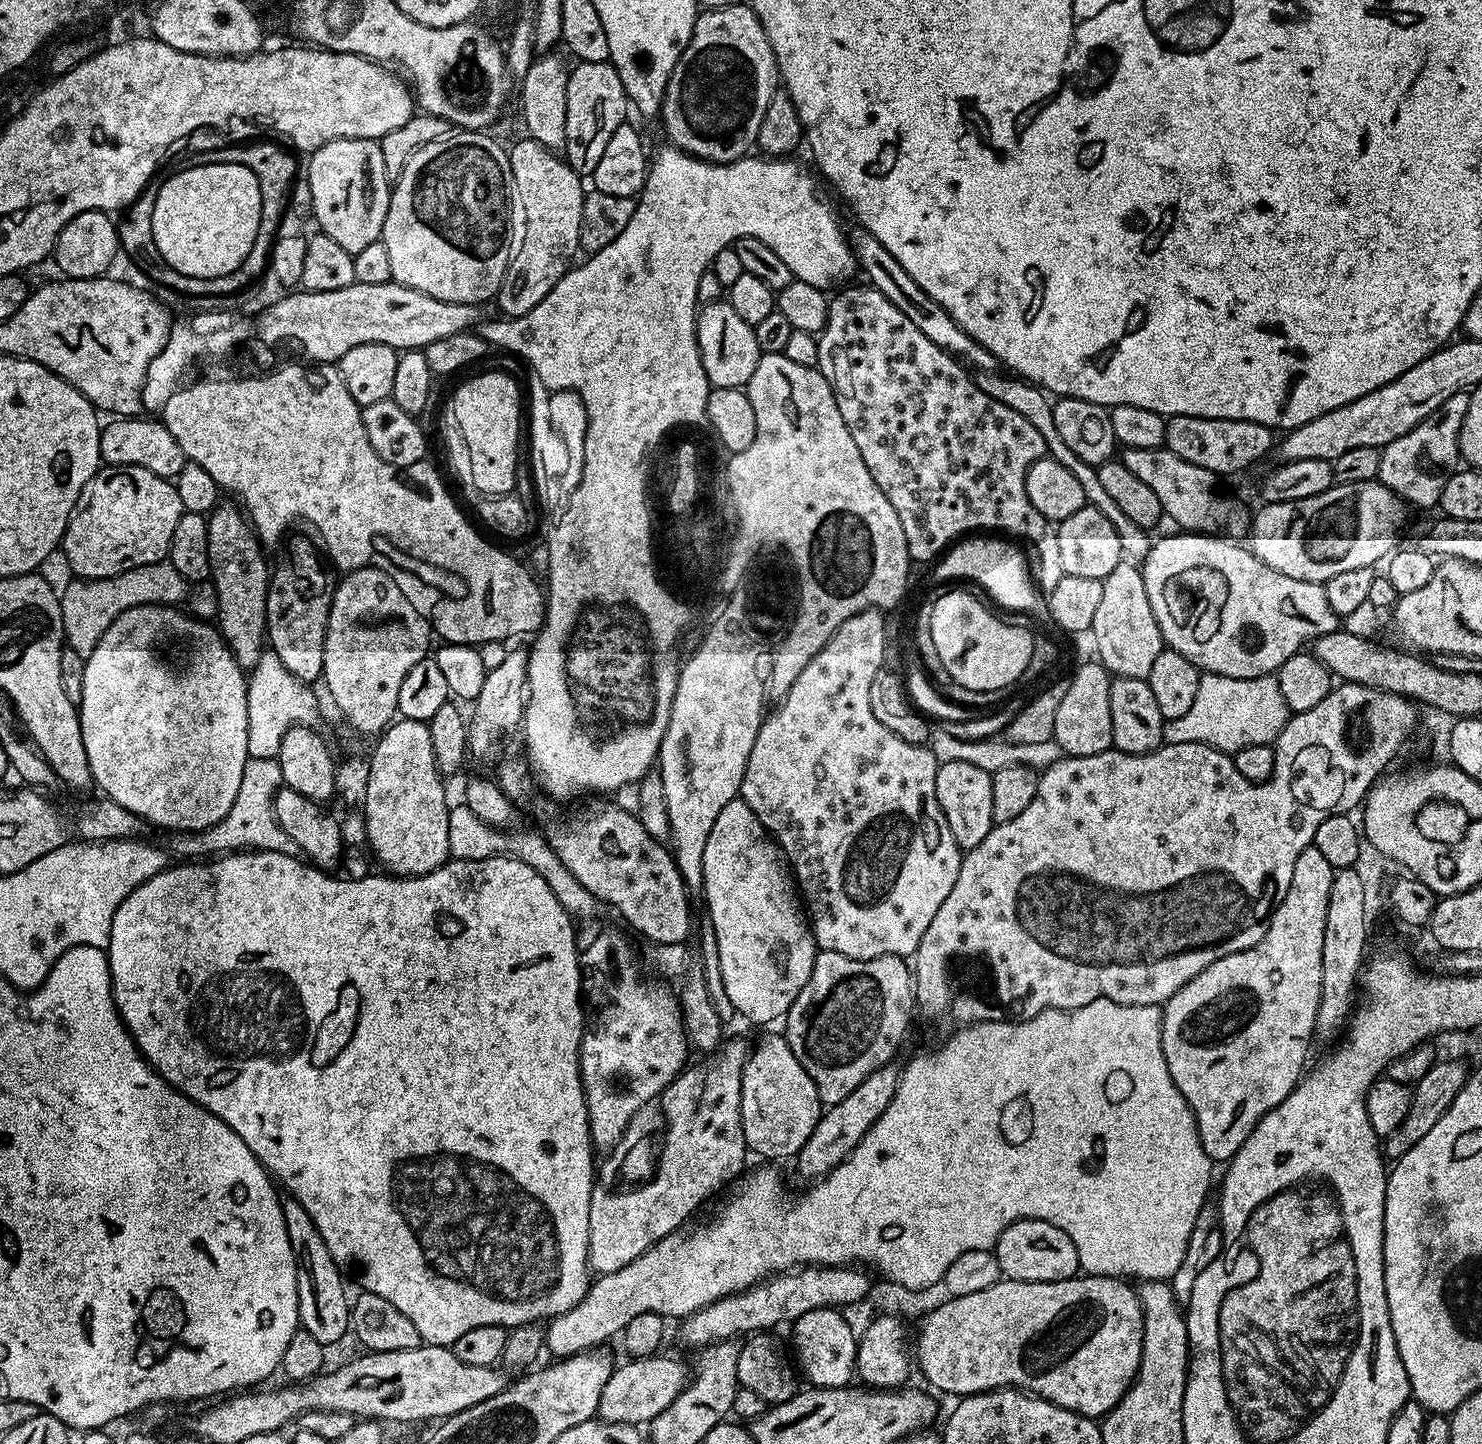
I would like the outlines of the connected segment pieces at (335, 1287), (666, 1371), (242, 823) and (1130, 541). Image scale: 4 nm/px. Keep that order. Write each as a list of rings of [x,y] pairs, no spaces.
[[[285,1195],[281,1199],[282,1218],[286,1218],[286,1234],[290,1238],[290,1250],[294,1250],[296,1259],[296,1281],[298,1282],[298,1310],[300,1311],[300,1327],[305,1328],[318,1342],[326,1346],[336,1344],[350,1332],[350,1296],[344,1293],[342,1270],[334,1262],[330,1250],[326,1250],[326,1242],[322,1242],[322,1234],[318,1234],[318,1226],[314,1226],[314,1218],[306,1214],[306,1206],[294,1197]]]
[[[665,1354],[641,1356],[629,1359],[629,1364],[613,1367],[606,1386],[602,1386],[602,1398],[598,1398],[598,1416],[608,1424],[647,1425],[678,1394],[684,1389],[690,1379],[689,1369],[684,1369],[676,1360],[671,1360]]]
[[[249,766],[244,768],[242,782],[238,786],[238,798],[234,798],[234,806],[230,806],[230,814],[226,814],[222,822],[201,832],[172,832],[169,835],[168,844],[166,843],[167,851],[173,857],[180,856],[176,858],[183,858],[188,862],[195,861],[197,858],[216,858],[221,854],[231,854],[241,850],[277,852],[299,857],[301,851],[298,842],[294,842],[294,838],[290,838],[290,834],[286,834],[282,826],[278,826],[272,809],[276,791],[281,786],[279,767]]]
[[[1000,370],[977,371],[974,379],[977,386],[982,390],[982,394],[994,398],[994,402],[1002,402],[1002,406],[1010,406],[1010,410],[1022,414],[1022,418],[1026,418],[1026,422],[1030,422],[1030,426],[1034,426],[1034,430],[1038,430],[1038,434],[1042,434],[1042,438],[1048,447],[1047,455],[1051,459],[1057,460],[1062,466],[1066,466],[1066,470],[1070,470],[1070,474],[1074,474],[1074,478],[1078,478],[1078,483],[1082,485],[1085,501],[1091,507],[1102,510],[1102,514],[1106,514],[1106,518],[1110,518],[1110,522],[1118,534],[1118,542],[1122,546],[1124,556],[1132,562],[1144,561],[1154,543],[1153,537],[1148,537],[1151,535],[1145,528],[1130,522],[1130,518],[1126,518],[1126,514],[1122,514],[1122,510],[1115,505],[1110,494],[1103,488],[1102,482],[1098,479],[1096,468],[1082,462],[1082,458],[1078,458],[1078,454],[1074,454],[1074,450],[1070,450],[1070,446],[1066,446],[1066,442],[1062,442],[1058,429],[1054,426],[1053,401],[1050,399],[1049,393],[1037,385],[1029,384],[1027,380],[1022,380],[1014,374],[1005,374]]]

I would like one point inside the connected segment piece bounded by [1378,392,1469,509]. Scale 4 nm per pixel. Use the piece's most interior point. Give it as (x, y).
(1416, 467)

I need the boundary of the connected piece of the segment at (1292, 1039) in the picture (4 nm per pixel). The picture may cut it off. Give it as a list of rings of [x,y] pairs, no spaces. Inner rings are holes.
[[[1308,847],[1298,854],[1298,862],[1294,862],[1294,878],[1290,878],[1290,890],[1286,890],[1286,898],[1272,912],[1272,917],[1268,919],[1268,929],[1262,938],[1254,946],[1242,950],[1238,954],[1230,954],[1226,958],[1218,958],[1206,970],[1202,970],[1186,986],[1179,988],[1171,998],[1162,1006],[1160,1013],[1160,1025],[1162,1026],[1162,1054],[1166,1058],[1166,1066],[1170,1070],[1170,1078],[1174,1078],[1174,1086],[1186,1098],[1190,1110],[1196,1119],[1198,1134],[1202,1142],[1202,1150],[1213,1162],[1227,1162],[1250,1138],[1254,1126],[1274,1106],[1281,1104],[1294,1090],[1294,1086],[1305,1075],[1304,1059],[1308,1056],[1308,1047],[1314,1044],[1314,1033],[1316,1030],[1316,1019],[1318,1018],[1318,1006],[1320,1005],[1320,995],[1322,994],[1322,934],[1326,930],[1326,906],[1330,906],[1330,888],[1334,870],[1330,862],[1318,851],[1317,848]]]

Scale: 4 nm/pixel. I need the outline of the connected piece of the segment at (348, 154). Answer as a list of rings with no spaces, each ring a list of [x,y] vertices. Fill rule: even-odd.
[[[362,138],[331,140],[315,149],[307,160],[306,179],[314,197],[312,216],[320,223],[319,231],[353,254],[381,239],[388,213],[390,177],[379,143]]]

